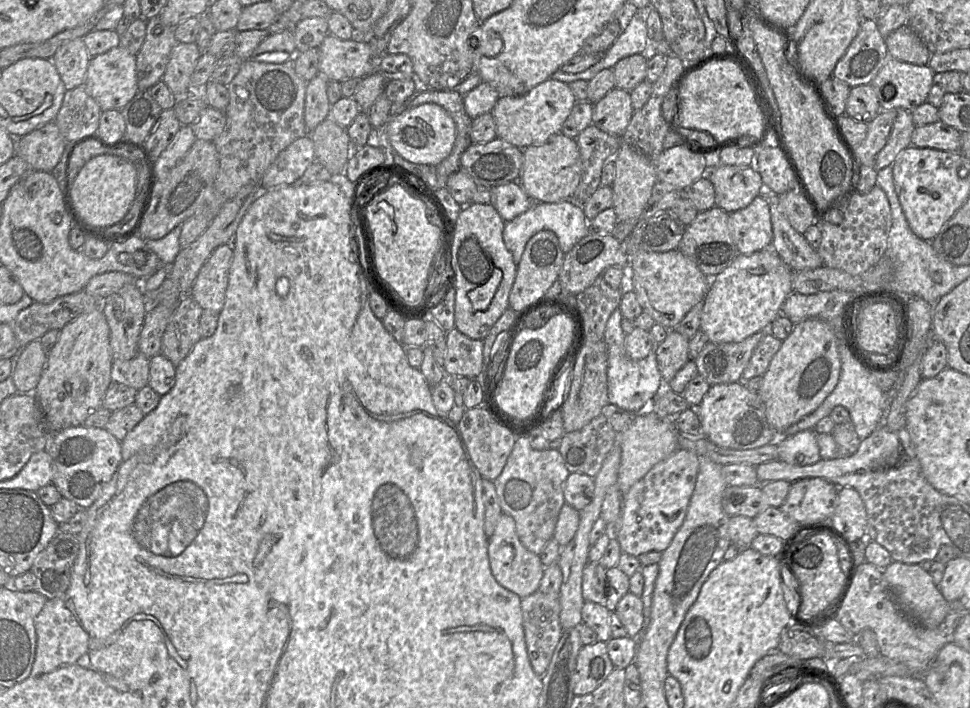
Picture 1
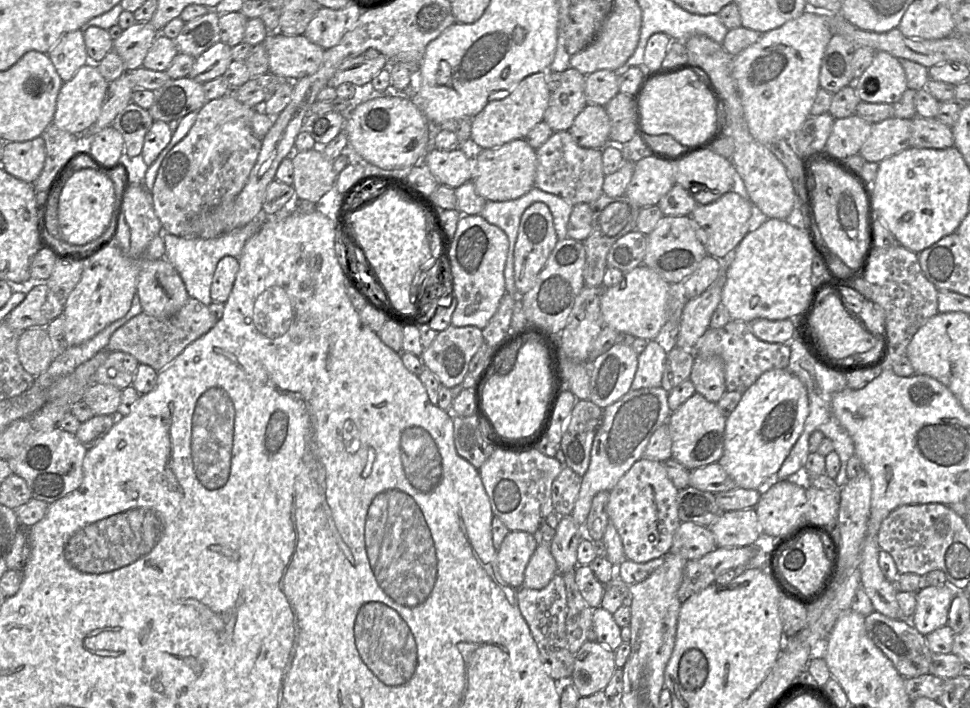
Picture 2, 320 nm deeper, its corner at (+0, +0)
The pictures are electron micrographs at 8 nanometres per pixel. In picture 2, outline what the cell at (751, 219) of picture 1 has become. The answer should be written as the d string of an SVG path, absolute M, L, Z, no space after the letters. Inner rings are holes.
M729 191L709 204L698 204L690 217L705 231L707 240L705 250L707 255L719 260L735 249L748 231L748 221L752 216L752 203L745 194Z

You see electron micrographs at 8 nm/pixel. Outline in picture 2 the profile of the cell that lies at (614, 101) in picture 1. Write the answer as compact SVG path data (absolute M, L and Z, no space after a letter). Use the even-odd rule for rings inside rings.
M587 104L568 131L579 146L603 149L610 143L610 120L605 106Z

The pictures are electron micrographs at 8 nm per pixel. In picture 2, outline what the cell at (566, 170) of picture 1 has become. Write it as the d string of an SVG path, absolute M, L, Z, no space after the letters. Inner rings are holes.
M517 139L497 148L477 151L474 159L473 179L476 192L487 201L517 199L534 187L536 174L536 149L525 139Z

